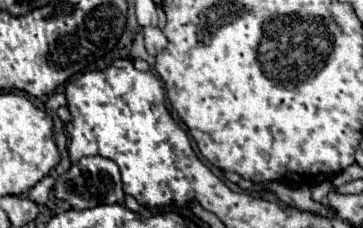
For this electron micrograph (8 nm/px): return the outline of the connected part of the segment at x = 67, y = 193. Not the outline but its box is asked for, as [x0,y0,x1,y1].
[54,156,124,208]

